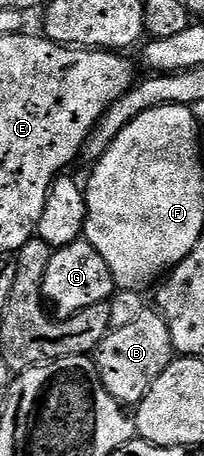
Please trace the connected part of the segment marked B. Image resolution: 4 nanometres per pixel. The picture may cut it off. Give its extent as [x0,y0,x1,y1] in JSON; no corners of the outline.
[94,308,174,407]

